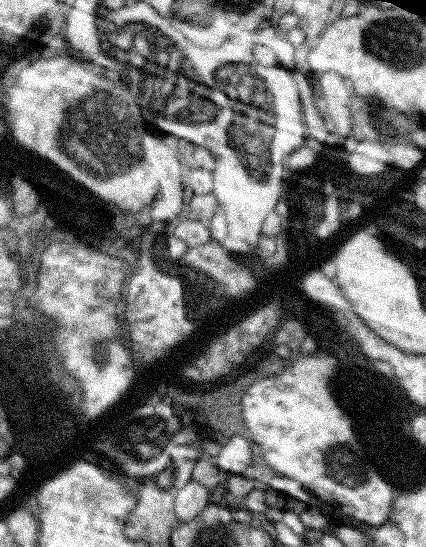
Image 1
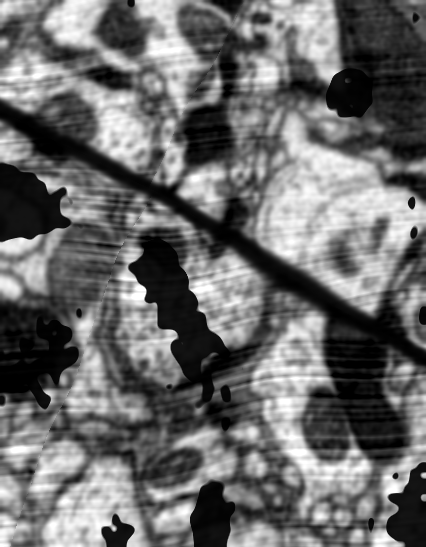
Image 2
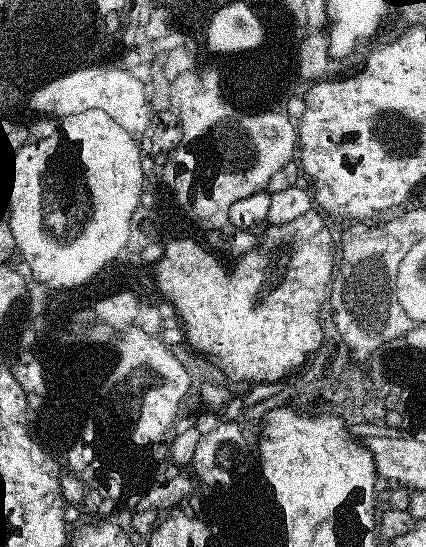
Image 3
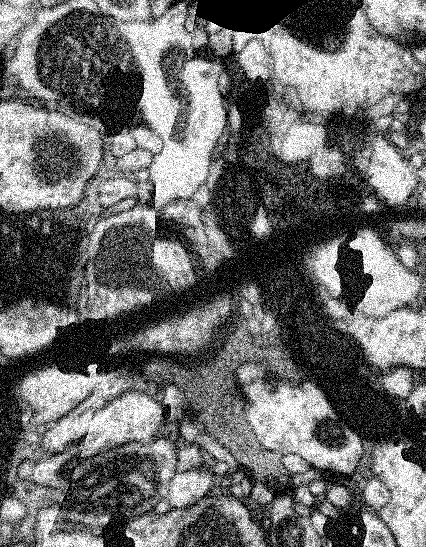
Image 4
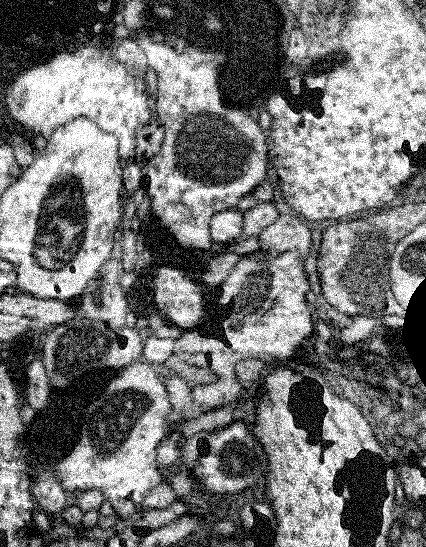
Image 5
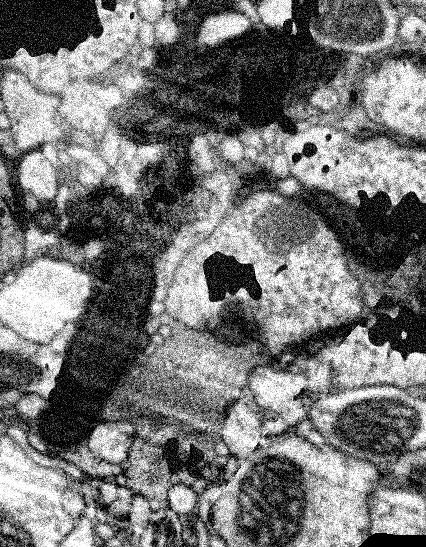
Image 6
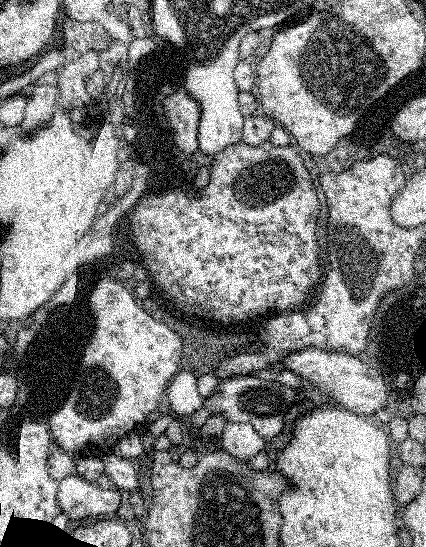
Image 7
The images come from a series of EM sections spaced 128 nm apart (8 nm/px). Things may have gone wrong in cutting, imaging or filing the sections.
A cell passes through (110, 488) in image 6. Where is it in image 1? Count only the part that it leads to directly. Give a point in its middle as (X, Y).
(351, 538)

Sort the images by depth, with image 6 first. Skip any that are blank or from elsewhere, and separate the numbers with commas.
6, 4, 1, 7, 2, 3, 5

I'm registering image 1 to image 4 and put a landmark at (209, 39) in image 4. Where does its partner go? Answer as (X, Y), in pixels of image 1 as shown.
(291, 53)

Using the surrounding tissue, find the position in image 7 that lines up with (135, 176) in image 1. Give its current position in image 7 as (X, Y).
(308, 105)

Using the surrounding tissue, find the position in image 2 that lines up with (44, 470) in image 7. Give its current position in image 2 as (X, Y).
(381, 514)

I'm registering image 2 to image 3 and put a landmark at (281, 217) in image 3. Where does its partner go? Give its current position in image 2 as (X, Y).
(174, 220)

